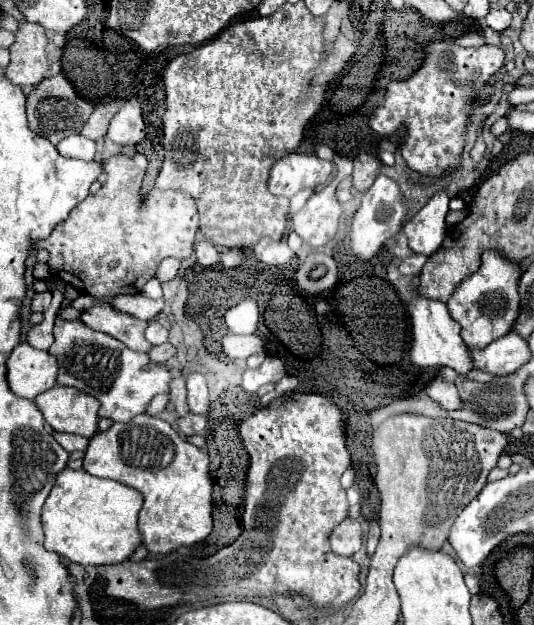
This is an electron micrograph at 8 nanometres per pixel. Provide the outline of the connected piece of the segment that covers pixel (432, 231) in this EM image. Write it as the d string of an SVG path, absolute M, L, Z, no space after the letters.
M442 190L434 194L432 200L418 214L407 220L403 232L413 252L430 256L440 248L446 236L444 218L448 214L448 202L450 198L446 190Z

